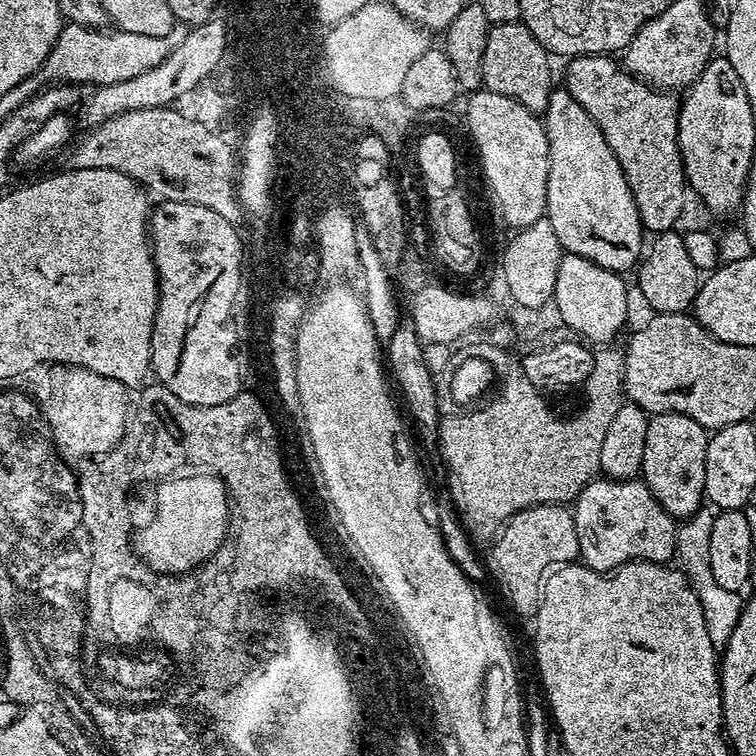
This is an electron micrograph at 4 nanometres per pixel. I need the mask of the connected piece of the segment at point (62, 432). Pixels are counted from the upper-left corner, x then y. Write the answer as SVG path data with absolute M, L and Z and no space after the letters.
M38 363L28 370L22 370L18 388L40 405L47 418L52 440L68 464L76 465L106 454L121 440L128 427L128 390L124 384L84 367Z

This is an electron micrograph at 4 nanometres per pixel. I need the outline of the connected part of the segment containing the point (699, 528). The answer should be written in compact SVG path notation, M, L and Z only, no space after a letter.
M702 506L687 520L679 521L676 530L675 563L681 572L688 577L688 585L698 594L698 602L702 602L702 618L706 618L706 631L710 634L710 642L718 650L730 642L730 634L734 634L734 626L738 626L738 618L742 618L746 600L734 590L722 590L714 573L710 570L710 533L714 527L716 512L711 507Z

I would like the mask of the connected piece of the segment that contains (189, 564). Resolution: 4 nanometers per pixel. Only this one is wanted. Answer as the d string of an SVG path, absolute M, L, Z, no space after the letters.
M210 472L197 473L161 481L156 486L156 508L150 522L144 526L142 524L133 533L132 543L136 556L155 573L176 575L176 568L181 568L184 573L193 571L203 562L200 556L207 560L207 554L215 553L224 541L230 519L227 489L217 475Z

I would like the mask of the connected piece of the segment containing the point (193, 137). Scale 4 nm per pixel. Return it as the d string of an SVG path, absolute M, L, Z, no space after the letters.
M148 107L147 109L135 109L133 111L127 111L118 116L110 118L99 126L93 126L83 129L84 132L75 133L68 143L63 146L57 153L58 165L63 171L72 171L74 169L112 169L118 170L120 173L126 174L132 180L134 180L141 187L144 187L149 193L154 192L159 199L178 202L190 202L192 205L205 206L208 210L214 211L214 213L221 215L226 221L231 224L241 225L244 220L244 207L237 195L237 171L238 171L238 158L231 146L216 132L212 126L206 126L192 118L188 118L185 111L181 109L176 110L177 107Z

